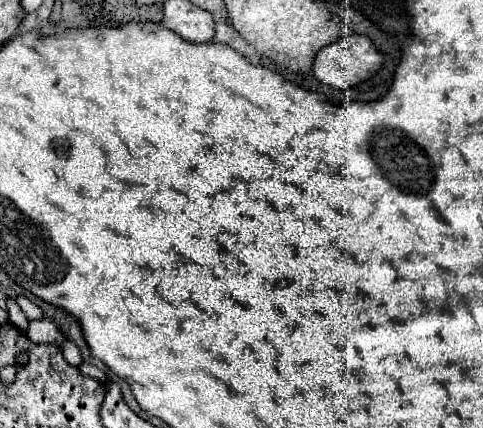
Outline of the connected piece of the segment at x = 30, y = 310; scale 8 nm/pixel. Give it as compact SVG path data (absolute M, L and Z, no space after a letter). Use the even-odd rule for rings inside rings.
M18 296L16 300L18 300L18 304L20 304L20 308L22 308L22 312L26 314L26 318L28 318L28 320L44 318L44 310L42 310L40 306L36 306L34 302L30 302L26 296Z

